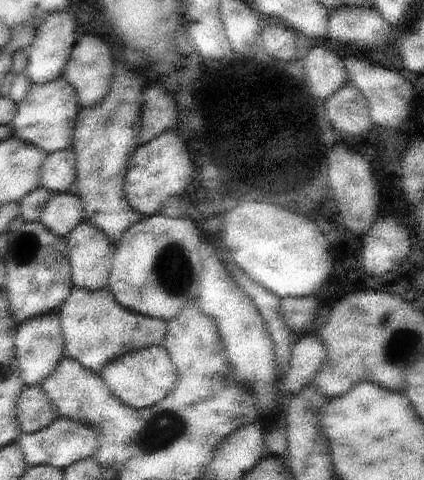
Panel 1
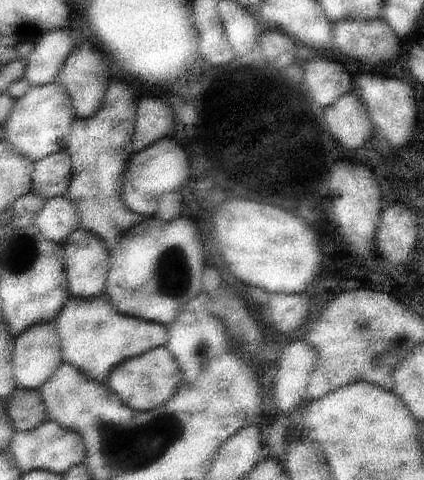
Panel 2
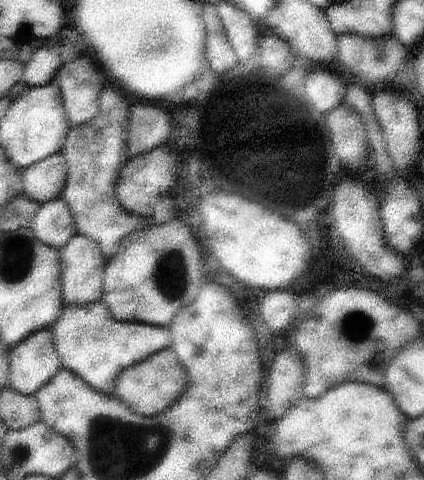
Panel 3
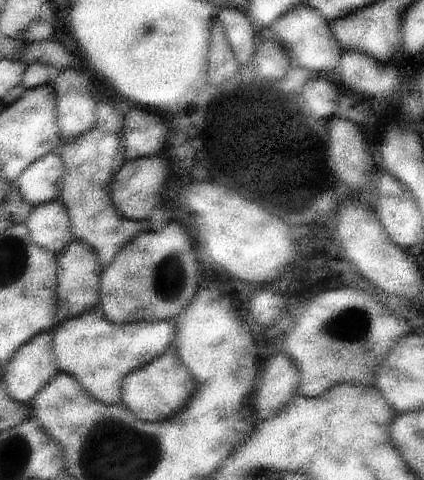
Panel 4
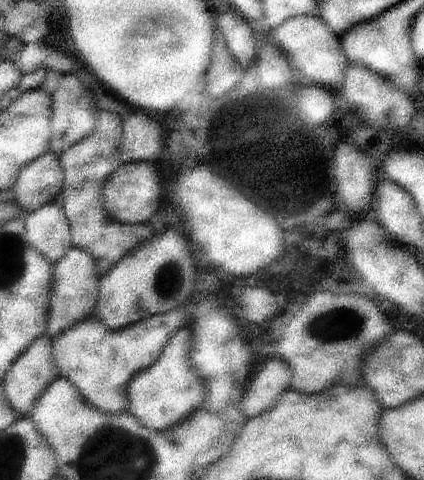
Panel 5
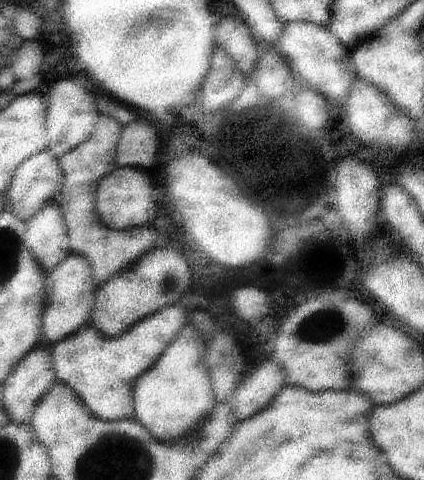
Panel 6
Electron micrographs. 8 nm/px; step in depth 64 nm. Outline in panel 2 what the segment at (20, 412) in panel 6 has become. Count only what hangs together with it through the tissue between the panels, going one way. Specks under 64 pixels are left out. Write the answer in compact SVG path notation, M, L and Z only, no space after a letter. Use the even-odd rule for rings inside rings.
M39 322L19 334L15 342L15 384L25 390L41 390L45 382L51 382L63 366L63 350L59 340L57 322Z

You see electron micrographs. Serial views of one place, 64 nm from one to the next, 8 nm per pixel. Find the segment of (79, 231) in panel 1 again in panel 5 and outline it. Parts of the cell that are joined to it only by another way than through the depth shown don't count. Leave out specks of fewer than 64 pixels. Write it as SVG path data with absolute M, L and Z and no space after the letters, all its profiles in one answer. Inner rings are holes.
M71 248L65 258L55 266L53 282L51 282L51 314L47 322L47 336L57 340L75 324L93 318L99 310L99 292L101 292L101 274L97 268L97 260L91 252L81 248Z

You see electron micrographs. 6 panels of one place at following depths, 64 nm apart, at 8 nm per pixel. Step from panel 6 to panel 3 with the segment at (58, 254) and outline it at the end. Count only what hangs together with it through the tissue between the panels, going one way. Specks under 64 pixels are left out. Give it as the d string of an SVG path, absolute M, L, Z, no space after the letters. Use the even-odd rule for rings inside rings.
M65 198L47 202L31 222L37 238L53 248L63 250L77 236L77 218Z

